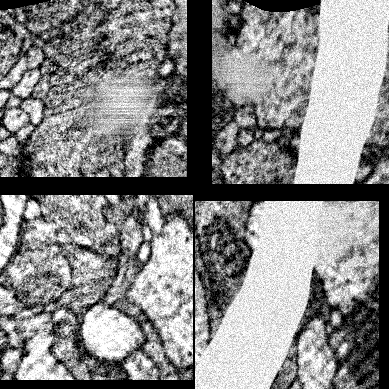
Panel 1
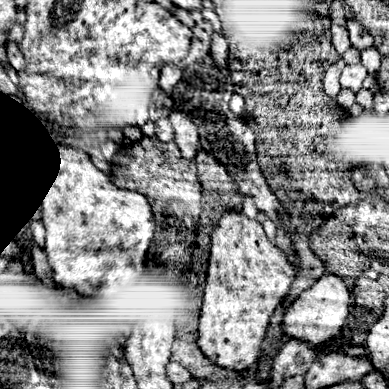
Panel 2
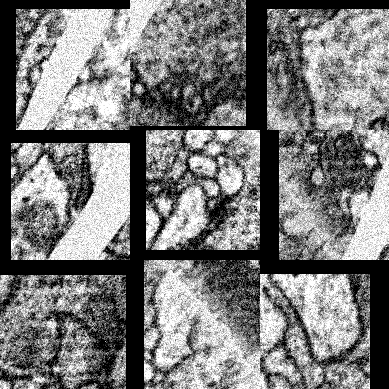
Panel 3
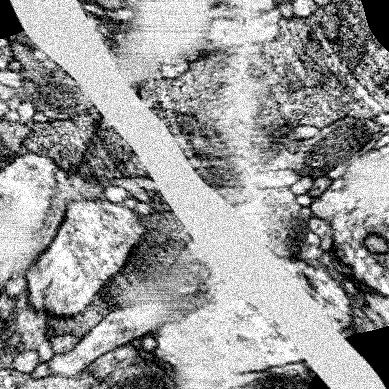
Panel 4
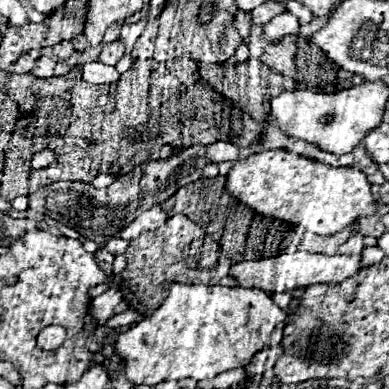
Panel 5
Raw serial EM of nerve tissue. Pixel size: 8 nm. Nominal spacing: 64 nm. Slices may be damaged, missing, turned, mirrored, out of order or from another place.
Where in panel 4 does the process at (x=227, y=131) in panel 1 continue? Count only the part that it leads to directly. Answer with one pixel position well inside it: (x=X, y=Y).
(x=281, y=178)

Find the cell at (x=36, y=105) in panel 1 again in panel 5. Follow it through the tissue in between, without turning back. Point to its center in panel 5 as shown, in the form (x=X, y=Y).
(x=94, y=73)

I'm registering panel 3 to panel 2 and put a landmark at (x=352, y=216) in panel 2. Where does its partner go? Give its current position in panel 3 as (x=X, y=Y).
(x=60, y=321)

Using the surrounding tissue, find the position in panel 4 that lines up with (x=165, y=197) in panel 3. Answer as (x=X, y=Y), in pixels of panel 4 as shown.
(x=224, y=6)

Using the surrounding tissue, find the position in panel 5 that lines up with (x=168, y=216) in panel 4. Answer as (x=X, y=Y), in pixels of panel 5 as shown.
(x=192, y=186)

